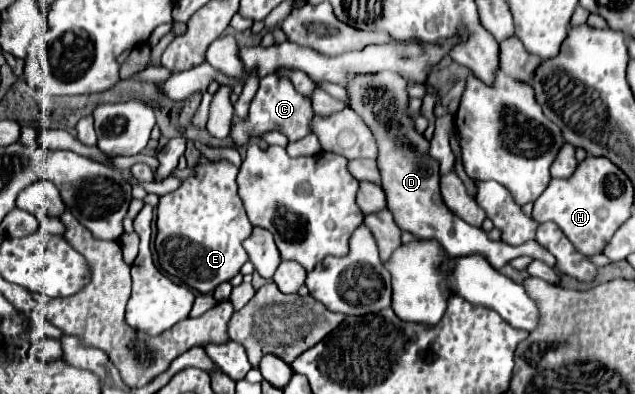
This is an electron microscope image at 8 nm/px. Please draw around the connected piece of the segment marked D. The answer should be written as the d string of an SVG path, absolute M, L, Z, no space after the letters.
M380 72L378 76L362 76L362 80L354 80L350 84L350 108L362 116L362 120L372 130L374 138L378 140L378 168L382 172L382 188L386 192L388 210L394 214L396 224L414 234L418 240L436 240L444 252L452 258L480 254L484 256L490 266L500 270L512 258L529 256L542 260L549 266L554 266L554 256L536 241L526 242L520 246L510 246L506 242L494 242L482 228L470 226L456 214L448 210L440 196L440 174L438 162L428 158L428 140L414 130L414 122L406 112L408 94L406 94L406 80L394 72Z

